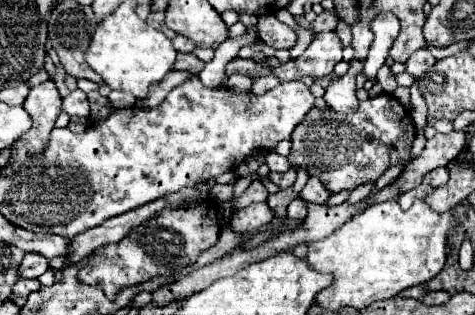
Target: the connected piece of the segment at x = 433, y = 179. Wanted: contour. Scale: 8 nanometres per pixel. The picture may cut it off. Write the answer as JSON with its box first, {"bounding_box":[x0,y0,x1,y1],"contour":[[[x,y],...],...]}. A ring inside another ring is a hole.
{"bounding_box":[426,168,448,186],"contour":[[[436,168],[436,170],[432,170],[428,176],[426,176],[426,184],[430,184],[430,186],[442,186],[442,184],[446,184],[448,182],[448,170],[446,168]]]}

